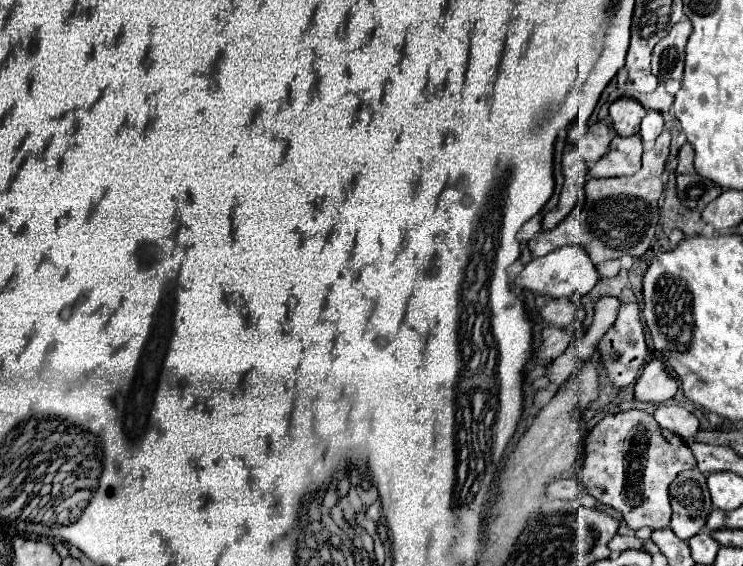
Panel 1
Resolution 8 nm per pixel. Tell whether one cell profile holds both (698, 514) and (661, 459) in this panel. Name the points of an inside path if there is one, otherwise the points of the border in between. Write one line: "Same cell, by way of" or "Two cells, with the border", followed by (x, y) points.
Two cells, with the border (669, 527), (672, 517), (669, 497), (670, 484), (673, 483), (674, 478), (680, 472), (697, 467)

